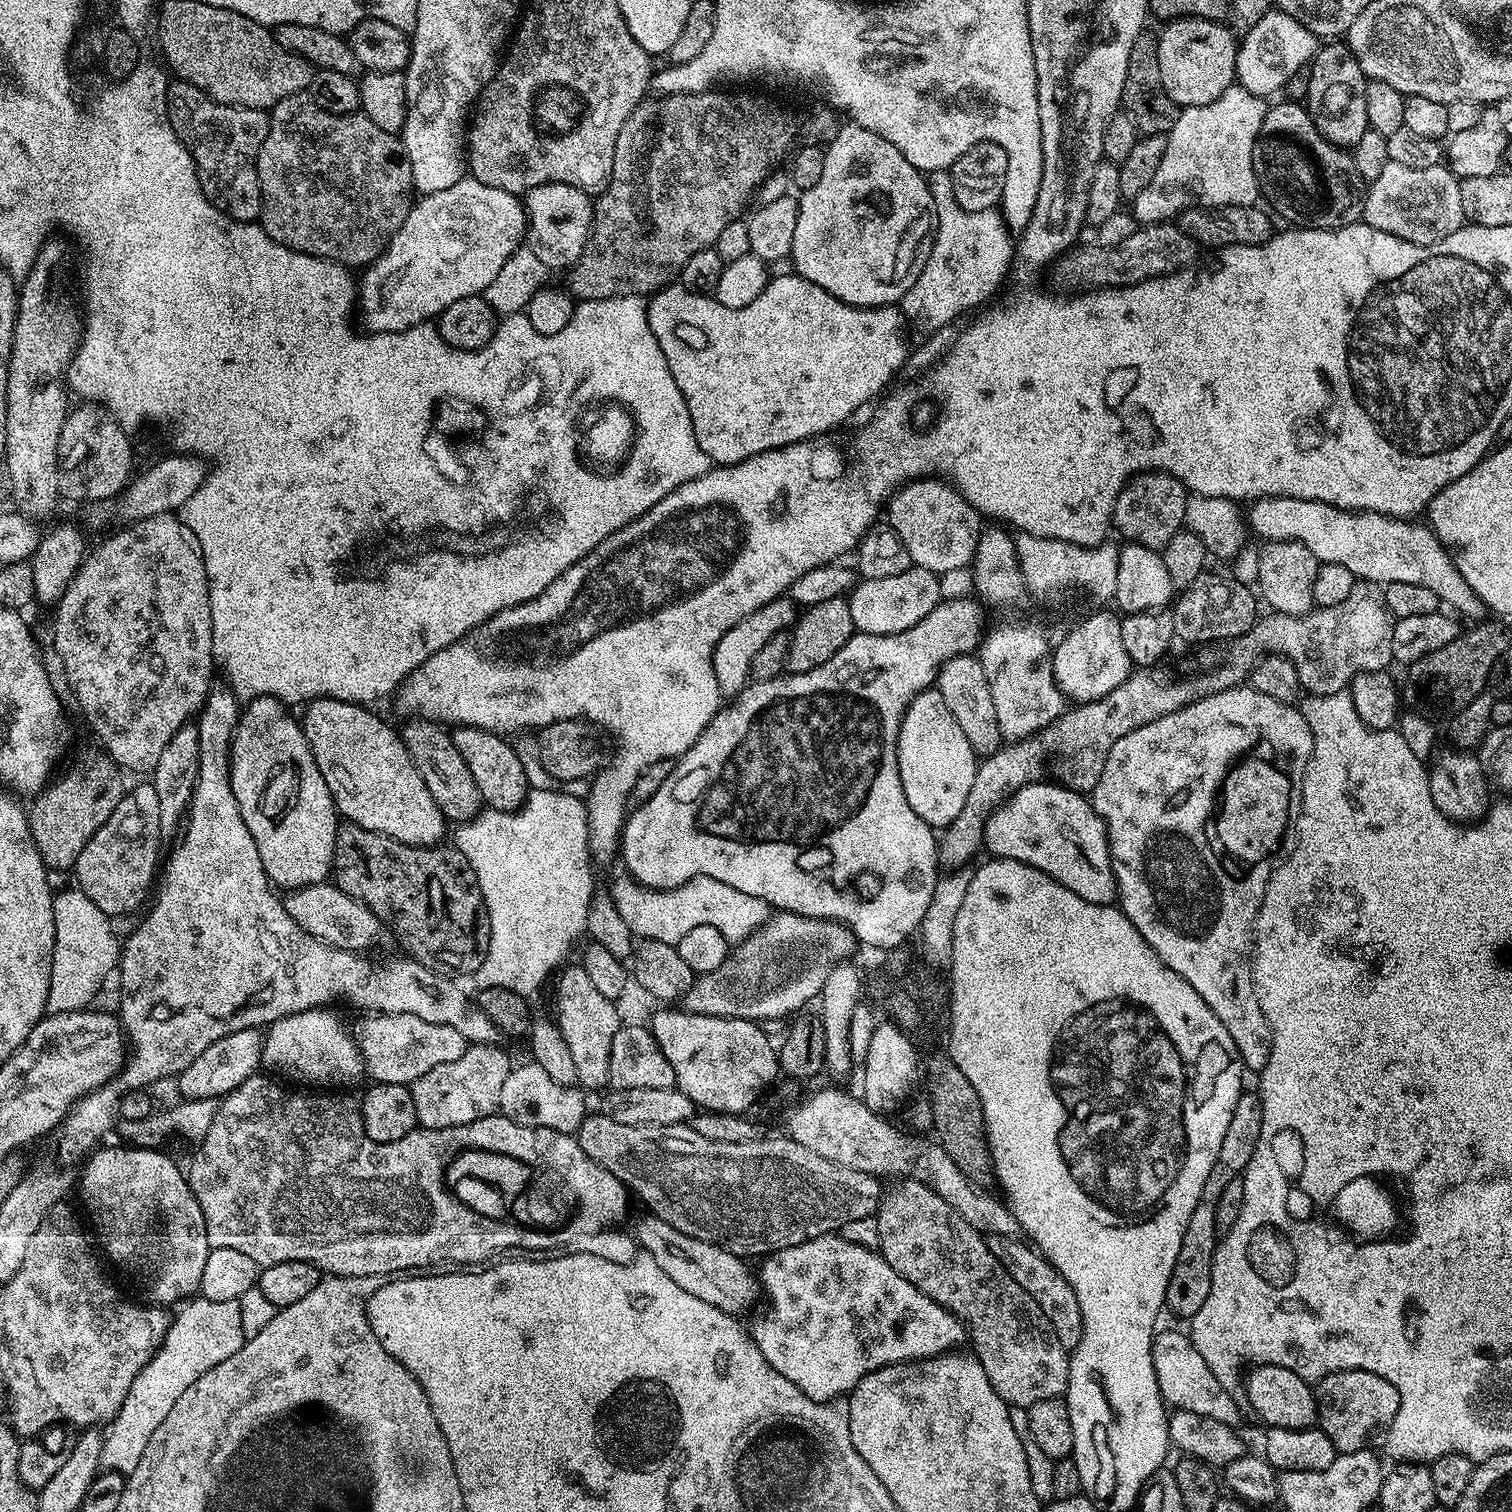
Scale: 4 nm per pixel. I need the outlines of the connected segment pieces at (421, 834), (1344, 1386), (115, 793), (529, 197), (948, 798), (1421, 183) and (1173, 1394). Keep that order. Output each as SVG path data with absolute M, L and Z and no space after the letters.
M325 696L308 701L303 712L302 727L305 738L312 745L314 762L318 762L318 770L322 770L322 778L326 778L326 786L336 804L336 811L345 821L378 834L386 834L403 844L436 846L443 841L440 839L444 836L446 821L442 810L438 810L438 802L430 798L430 790L426 790L426 782L422 774L418 774L404 740L395 727L392 729L382 717L375 716L365 705Z
M1366 1370L1332 1372L1319 1380L1314 1391L1316 1424L1334 1442L1337 1453L1365 1451L1371 1445L1368 1443L1394 1422L1400 1405L1398 1390L1386 1378L1378 1378L1378 1374Z
M100 750L82 753L64 773L62 772L42 791L36 793L31 801L32 808L30 804L27 809L28 825L30 834L34 838L34 846L44 860L44 867L49 870L55 870L55 868L75 869L78 854L82 854L82 850L90 842L90 838L94 838L94 834L107 822L110 814L114 814L118 802L122 802L126 791L126 783L124 784L123 780L125 777L122 775L121 769L117 768L115 762Z
M543 184L531 188L522 200L528 214L526 244L538 254L549 270L567 270L580 261L588 236L592 232L593 201L589 193L565 184Z
M935 687L920 692L910 702L902 718L896 749L902 790L906 790L910 810L934 830L947 828L962 814L962 806L966 806L966 798L974 786L978 757L966 734L962 734L962 726L950 714L946 698Z
M1389 160L1382 174L1378 174L1378 178L1367 185L1362 220L1374 226L1374 230L1382 230L1399 240L1415 244L1438 242L1454 234L1454 230L1464 227L1466 223L1460 180L1443 163L1426 170L1414 170L1414 166L1402 166L1399 162Z
M1157 1331L1152 1337L1152 1365L1165 1405L1182 1412L1193 1412L1202 1418L1212 1418L1214 1422L1239 1425L1240 1408L1232 1398L1233 1393L1214 1378L1214 1370L1206 1366L1187 1331Z

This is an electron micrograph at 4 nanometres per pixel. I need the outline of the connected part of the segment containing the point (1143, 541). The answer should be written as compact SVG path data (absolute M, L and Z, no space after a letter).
M1142 472L1133 476L1114 502L1112 523L1115 531L1120 531L1125 541L1163 550L1166 542L1170 542L1170 538L1185 527L1184 515L1189 495L1184 483L1168 472Z

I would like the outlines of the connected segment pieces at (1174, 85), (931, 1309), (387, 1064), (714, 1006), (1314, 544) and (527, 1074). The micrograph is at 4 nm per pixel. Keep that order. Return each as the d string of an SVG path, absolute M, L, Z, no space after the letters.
M1190 16L1187 18L1177 18L1167 21L1163 25L1164 29L1159 29L1156 49L1158 50L1158 74L1162 74L1162 86L1166 90L1166 94L1180 108L1197 108L1198 106L1206 106L1210 102L1214 102L1214 98L1222 95L1227 88L1233 87L1236 80L1236 50L1238 47L1237 37L1232 37L1232 32L1223 23L1214 20L1201 20L1199 16Z
M839 1234L819 1236L813 1240L802 1242L798 1246L778 1250L763 1257L761 1264L764 1265L761 1266L760 1272L758 1268L758 1279L766 1300L768 1296L769 1304L768 1309L761 1316L753 1318L750 1335L758 1346L758 1350L762 1350L762 1358L766 1358L769 1366L778 1374L782 1374L782 1378L786 1378L794 1386L798 1386L798 1390L803 1396L811 1400L827 1402L847 1397L848 1393L856 1387L856 1384L862 1382L862 1378L866 1378L866 1374L877 1372L891 1364L907 1364L914 1360L929 1360L931 1356L942 1356L959 1349L956 1347L960 1343L965 1343L966 1329L956 1315L949 1312L948 1309L938 1306L938 1302L926 1298L926 1294L922 1294L913 1284L906 1282L906 1278L902 1278L902 1274L898 1274L898 1270L891 1268L880 1257L879 1251L866 1246L858 1246L854 1242L846 1242L846 1238L842 1238Z
M372 1014L360 1024L360 1032L355 1033L357 1044L360 1045L360 1057L364 1060L364 1071L378 1084L407 1084L409 1086L422 1074L430 1074L434 1066L442 1066L446 1062L454 1062L454 1058L462 1058L466 1041L454 1026L442 1026L434 1022L426 1022L426 1018L414 1018L414 1014Z
M777 911L760 929L741 941L728 960L718 966L718 970L697 975L693 979L692 989L685 994L682 1001L683 1011L757 1022L776 1020L779 1016L791 1017L803 1009L800 1008L803 1004L819 997L832 967L845 963L855 948L858 948L858 941L852 931L836 920L819 920L793 912Z
M1270 496L1261 498L1251 505L1246 512L1246 524L1256 536L1261 536L1261 541L1296 540L1306 550L1310 550L1312 557L1320 564L1337 564L1346 566L1350 574L1354 574L1357 580L1369 580L1378 585L1393 584L1394 582L1414 582L1417 586L1427 586L1438 594L1441 605L1453 608L1453 613L1461 612L1464 616L1485 615L1486 609L1478 594L1466 586L1466 578L1458 570L1458 566L1452 560L1452 554L1441 544L1436 533L1431 527L1424 528L1420 522L1398 520L1392 516L1383 516L1377 512L1347 512L1345 508L1335 508L1317 500L1303 500L1302 498L1290 498L1289 496Z
M535 1062L527 1063L517 1063L506 1078L506 1083L502 1086L499 1111L522 1126L558 1130L569 1134L579 1133L580 1123L586 1115L585 1093L579 1087L567 1088L554 1082L554 1078L550 1078L550 1074L546 1074L546 1070L542 1070L542 1066Z

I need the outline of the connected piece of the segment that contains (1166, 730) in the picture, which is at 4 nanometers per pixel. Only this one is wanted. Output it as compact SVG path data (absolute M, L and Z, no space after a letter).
M1237 686L1227 688L1221 692L1211 692L1208 696L1201 696L1200 699L1192 700L1186 706L1182 706L1178 710L1174 710L1170 714L1158 718L1154 722L1146 722L1146 726L1138 726L1138 730L1130 730L1130 734L1126 734L1126 738L1118 738L1118 742L1114 742L1114 746L1110 746L1110 754L1106 754L1106 762L1102 766L1102 778L1098 778L1098 782L1092 787L1090 793L1092 809L1104 820L1104 825L1108 831L1110 858L1112 859L1112 869L1114 870L1114 878L1116 879L1116 900L1118 901L1120 911L1126 914L1126 918L1130 918L1130 922L1134 922L1134 930L1138 930L1138 934L1142 934L1142 938L1146 938L1146 942L1158 954L1160 961L1170 970L1174 970L1174 974L1182 974L1182 978L1186 978L1186 982L1190 982L1190 986L1194 986L1194 990L1198 990L1198 994L1202 994L1202 1002L1206 1002L1206 1006L1210 1006L1210 1010L1214 1010L1218 1022L1222 1022L1222 1026L1226 1026L1230 1038L1234 1038L1234 1046L1240 1051L1240 1059L1244 1061L1245 1069L1252 1074L1259 1074L1264 1069L1266 1062L1270 1058L1270 1050L1272 1049L1272 1031L1262 1014L1262 1006L1258 1006L1258 998L1254 998L1254 986L1252 985L1252 950L1254 947L1256 915L1260 909L1260 903L1264 897L1268 879L1272 876L1272 863L1279 859L1277 856L1280 852L1280 847L1284 843L1286 843L1285 845L1289 843L1289 833L1293 831L1296 820L1300 816L1302 778L1308 765L1308 759L1311 757L1312 735L1310 734L1310 726L1306 722L1303 711L1295 703L1283 704L1282 702L1278 702L1278 698L1270 698L1267 694L1259 692L1257 688Z

